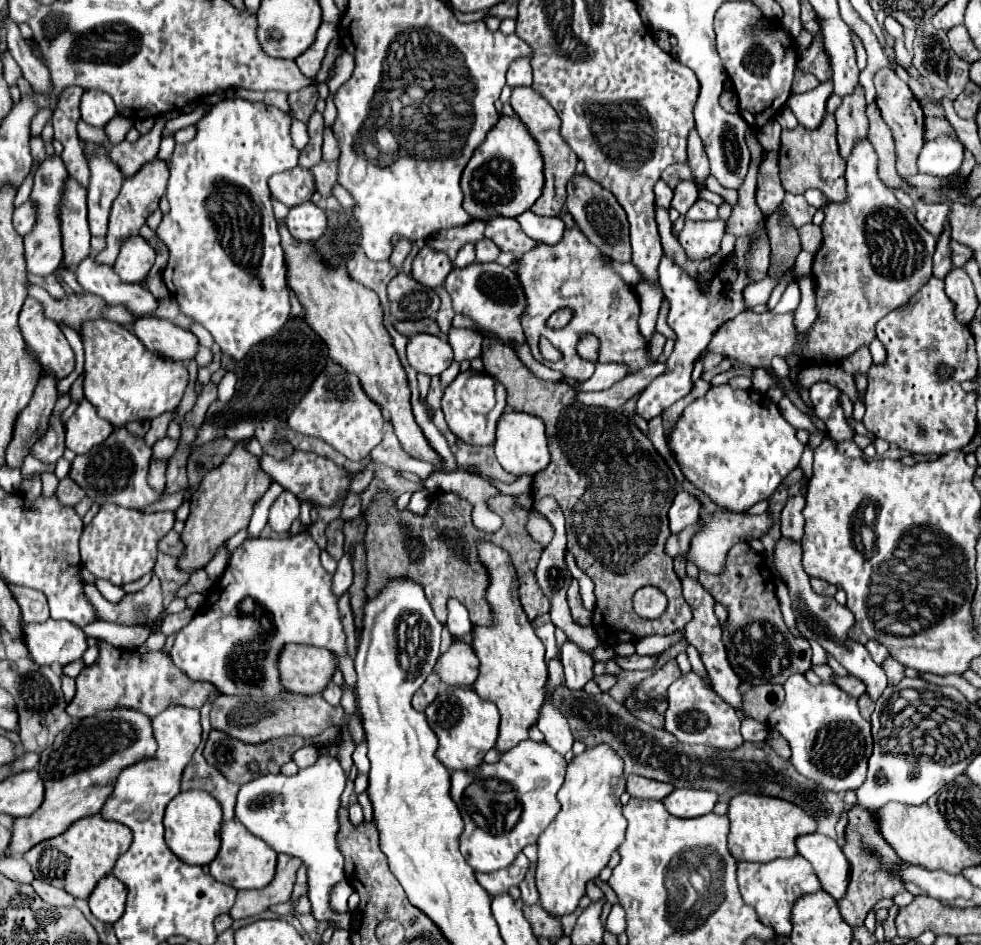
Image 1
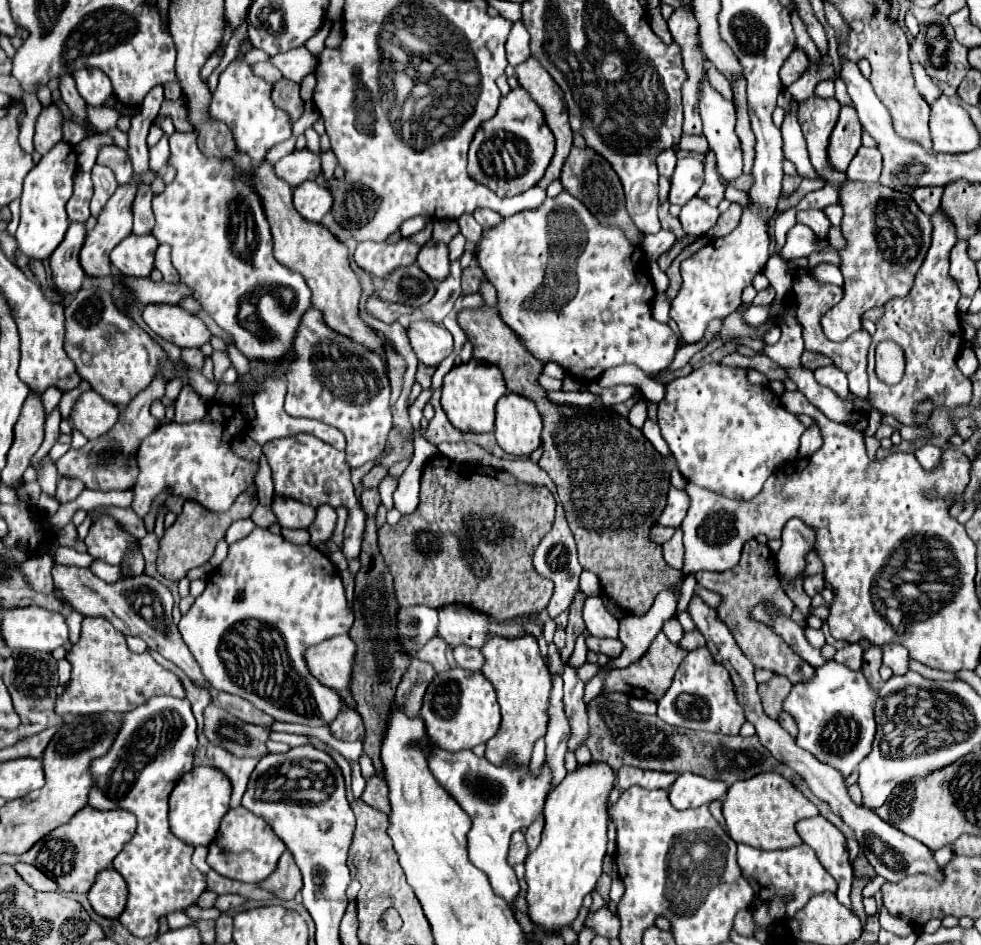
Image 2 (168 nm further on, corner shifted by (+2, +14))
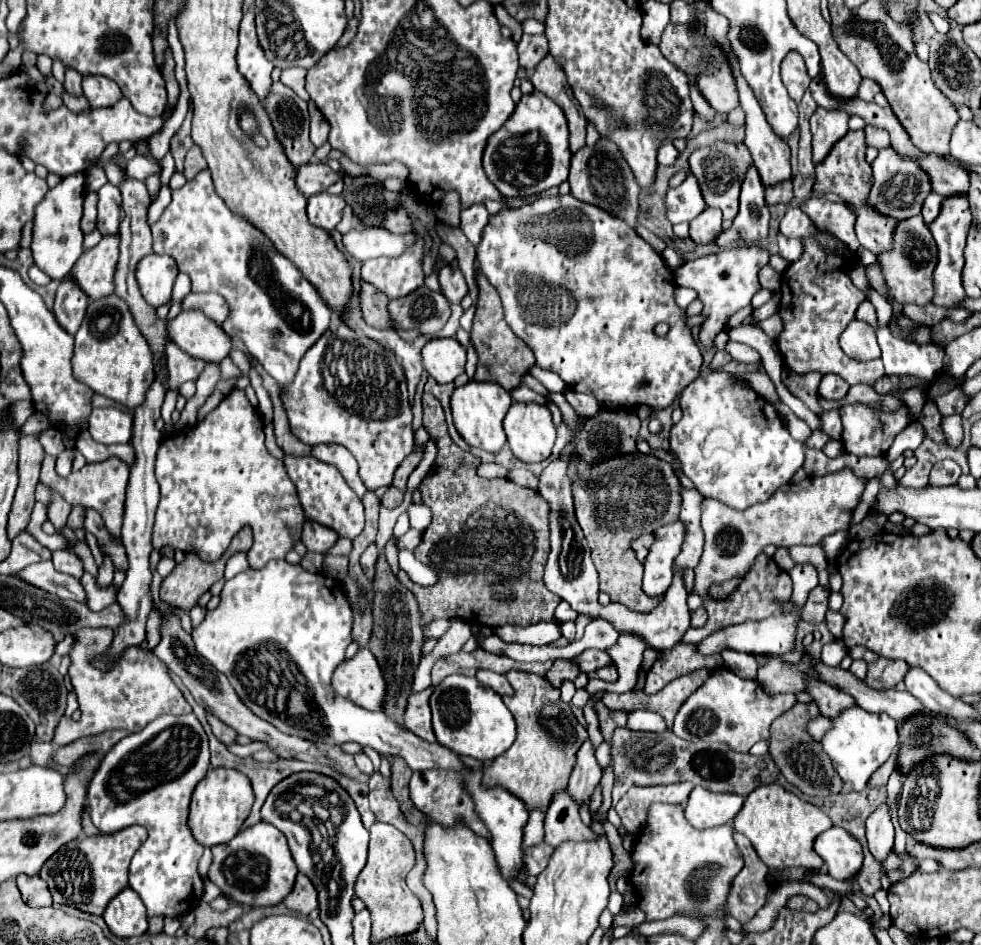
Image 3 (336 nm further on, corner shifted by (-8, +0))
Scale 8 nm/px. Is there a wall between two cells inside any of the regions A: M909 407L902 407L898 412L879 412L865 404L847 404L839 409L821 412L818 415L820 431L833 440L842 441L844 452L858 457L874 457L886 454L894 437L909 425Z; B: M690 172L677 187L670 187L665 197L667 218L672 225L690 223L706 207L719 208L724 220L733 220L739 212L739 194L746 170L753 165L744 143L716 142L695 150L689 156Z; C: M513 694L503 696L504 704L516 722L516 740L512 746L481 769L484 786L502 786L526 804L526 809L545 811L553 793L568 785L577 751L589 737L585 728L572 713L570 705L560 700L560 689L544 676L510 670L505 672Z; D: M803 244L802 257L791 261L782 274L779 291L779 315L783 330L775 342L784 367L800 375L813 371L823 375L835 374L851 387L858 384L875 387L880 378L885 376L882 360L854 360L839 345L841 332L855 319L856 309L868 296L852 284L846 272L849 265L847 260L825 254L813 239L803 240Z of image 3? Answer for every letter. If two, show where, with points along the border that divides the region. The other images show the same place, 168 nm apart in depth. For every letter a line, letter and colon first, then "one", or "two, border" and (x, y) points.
A: two, border (840, 410), (838, 414), (841, 424), (841, 440)
B: two, border (690, 171), (697, 180), (702, 199), (707, 206)
C: one
D: one

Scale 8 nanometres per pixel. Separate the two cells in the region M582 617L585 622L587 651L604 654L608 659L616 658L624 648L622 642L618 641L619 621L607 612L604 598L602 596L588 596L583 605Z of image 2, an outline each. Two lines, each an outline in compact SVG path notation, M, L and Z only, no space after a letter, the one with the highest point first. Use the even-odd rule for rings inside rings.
M602 596L586 597L582 617L589 635L597 638L618 639L619 621L607 612Z
M586 636L587 651L604 654L608 659L616 658L621 654L624 648L622 642L618 639L597 638L595 636Z

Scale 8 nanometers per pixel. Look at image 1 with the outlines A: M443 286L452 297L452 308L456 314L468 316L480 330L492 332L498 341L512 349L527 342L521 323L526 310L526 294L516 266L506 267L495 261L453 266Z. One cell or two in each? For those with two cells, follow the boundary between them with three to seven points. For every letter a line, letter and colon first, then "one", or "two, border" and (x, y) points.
A: one

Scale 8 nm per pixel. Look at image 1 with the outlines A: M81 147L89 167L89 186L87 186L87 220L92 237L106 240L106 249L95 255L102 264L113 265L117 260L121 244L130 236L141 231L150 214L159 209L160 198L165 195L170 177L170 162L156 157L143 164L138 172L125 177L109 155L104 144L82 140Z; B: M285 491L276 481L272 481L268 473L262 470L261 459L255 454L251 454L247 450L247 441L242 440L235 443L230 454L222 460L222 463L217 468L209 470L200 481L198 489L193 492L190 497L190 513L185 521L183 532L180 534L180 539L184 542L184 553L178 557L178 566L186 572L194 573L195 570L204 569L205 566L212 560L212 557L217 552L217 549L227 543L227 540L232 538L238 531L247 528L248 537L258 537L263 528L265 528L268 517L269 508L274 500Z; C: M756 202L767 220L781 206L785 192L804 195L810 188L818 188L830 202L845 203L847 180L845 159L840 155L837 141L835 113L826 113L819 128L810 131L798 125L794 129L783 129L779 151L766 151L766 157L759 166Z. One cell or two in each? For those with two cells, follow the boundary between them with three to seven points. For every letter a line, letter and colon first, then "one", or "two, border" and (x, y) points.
A: two, border (125, 177), (119, 193), (111, 205), (105, 237)
B: two, border (273, 481), (252, 505), (247, 527)
C: two, border (779, 151), (777, 156), (778, 178), (781, 187), (785, 191)

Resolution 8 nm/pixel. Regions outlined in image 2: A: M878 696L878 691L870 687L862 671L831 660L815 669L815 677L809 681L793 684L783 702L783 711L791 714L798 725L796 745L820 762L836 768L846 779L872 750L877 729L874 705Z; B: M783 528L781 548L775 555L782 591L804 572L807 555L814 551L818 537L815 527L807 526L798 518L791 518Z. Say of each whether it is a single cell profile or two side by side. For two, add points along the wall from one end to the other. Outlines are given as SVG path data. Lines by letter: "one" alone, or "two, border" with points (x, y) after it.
A: one
B: one

